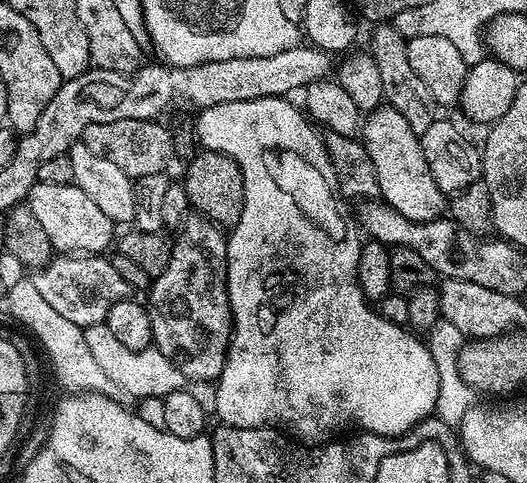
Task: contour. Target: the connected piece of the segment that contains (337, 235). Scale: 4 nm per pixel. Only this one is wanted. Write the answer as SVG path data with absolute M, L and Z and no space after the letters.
M281 96L227 102L206 108L195 115L195 141L205 150L213 150L219 154L230 156L230 160L234 160L238 164L244 181L242 216L238 220L238 224L231 227L230 233L227 235L228 295L232 309L232 338L229 340L228 355L225 356L224 367L219 378L214 382L217 392L217 408L214 414L216 418L220 417L219 421L223 425L234 428L271 426L306 446L318 446L329 441L335 435L332 433L342 429L343 426L356 426L352 428L397 439L435 411L438 400L438 370L434 368L434 360L430 356L427 345L421 339L419 342L416 339L419 337L411 329L396 326L390 320L386 320L380 315L379 309L373 308L368 299L364 297L356 275L358 256L362 245L361 231L353 219L352 223L344 215L343 204L345 205L345 203L338 193L336 173L324 147L321 131L297 103L296 107L294 103L288 101L292 100Z

